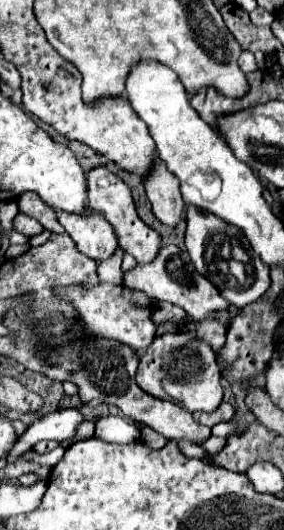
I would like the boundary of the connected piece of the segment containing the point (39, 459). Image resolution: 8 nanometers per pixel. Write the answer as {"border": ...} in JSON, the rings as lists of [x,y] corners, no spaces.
{"border":[[[60,446],[56,447],[56,450],[52,450],[52,452],[48,452],[48,454],[36,454],[36,452],[26,452],[24,454],[24,458],[30,458],[32,462],[36,462],[36,464],[42,464],[42,466],[54,466],[60,458],[62,458],[62,454],[64,454],[65,449],[60,448]]]}

